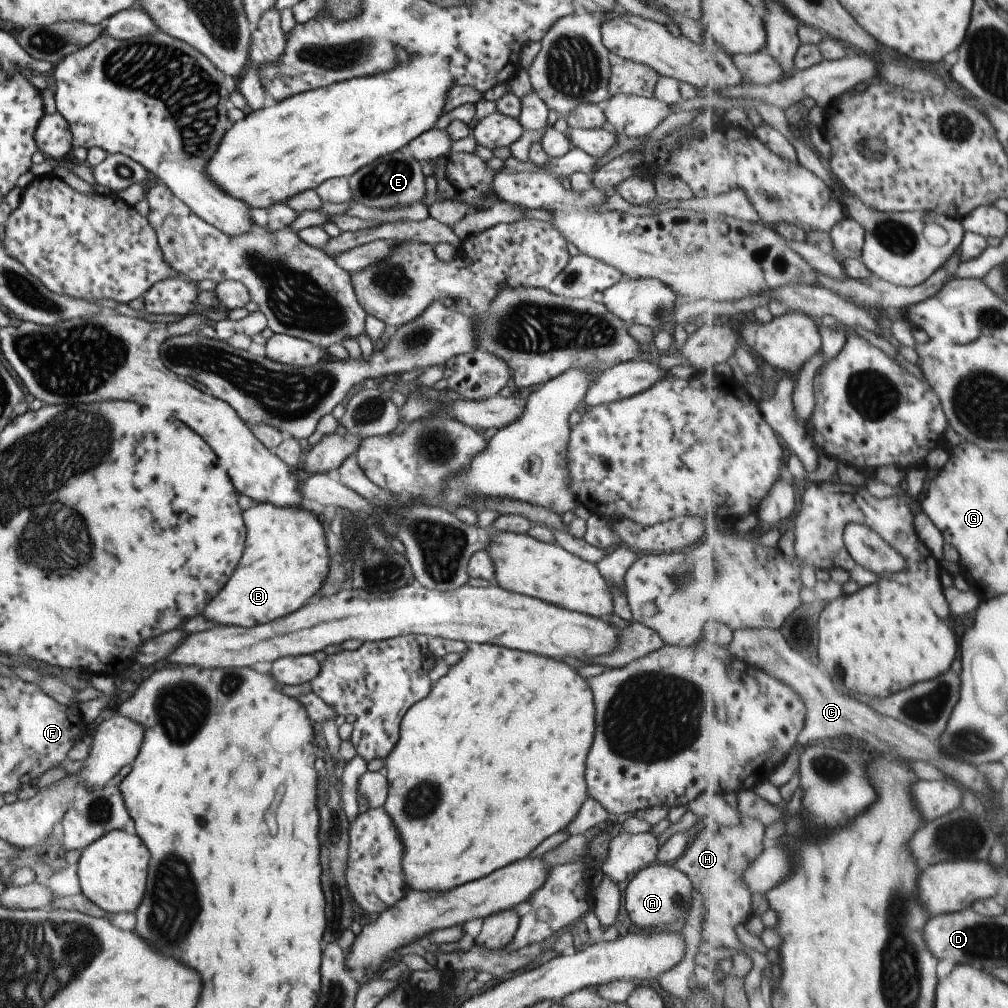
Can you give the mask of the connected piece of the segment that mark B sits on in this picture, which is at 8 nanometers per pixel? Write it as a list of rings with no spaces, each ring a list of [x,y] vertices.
[[[268,502],[254,503],[241,516],[246,537],[240,562],[203,612],[216,626],[251,628],[284,617],[301,608],[328,576],[330,556],[324,526],[303,505],[278,507]]]

